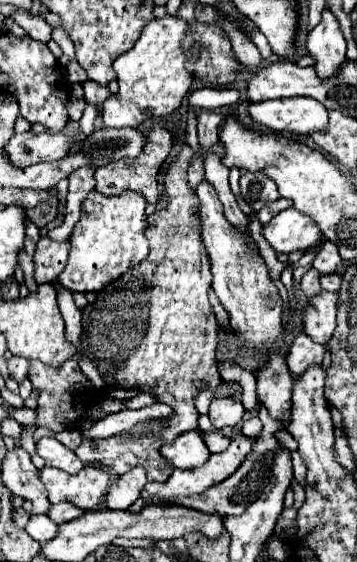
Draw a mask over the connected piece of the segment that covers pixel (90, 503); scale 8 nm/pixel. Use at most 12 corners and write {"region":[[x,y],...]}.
{"region":[[88,464],[76,476],[44,466],[52,504],[92,510],[106,498],[110,470]]}

